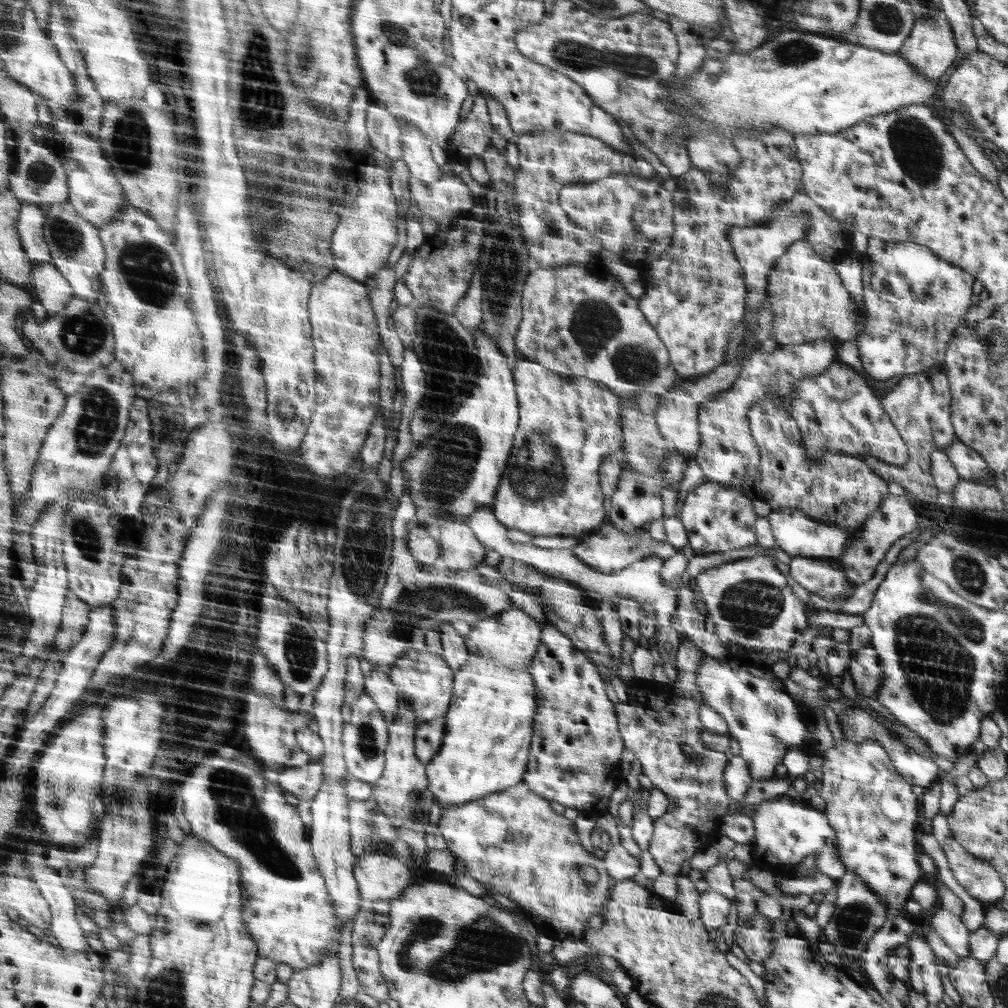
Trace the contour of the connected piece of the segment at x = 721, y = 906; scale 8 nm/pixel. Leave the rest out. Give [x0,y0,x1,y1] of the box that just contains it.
[699,887,730,936]

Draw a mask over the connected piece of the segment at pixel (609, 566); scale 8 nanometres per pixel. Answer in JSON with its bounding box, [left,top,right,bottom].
[573,522,677,573]

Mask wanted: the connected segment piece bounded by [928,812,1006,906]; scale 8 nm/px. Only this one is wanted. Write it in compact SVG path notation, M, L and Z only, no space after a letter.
M937 813L928 823L932 827L932 833L938 840L958 884L970 896L986 906L1000 900L1006 888L1000 873L986 862L972 859L972 856L956 842L944 814Z

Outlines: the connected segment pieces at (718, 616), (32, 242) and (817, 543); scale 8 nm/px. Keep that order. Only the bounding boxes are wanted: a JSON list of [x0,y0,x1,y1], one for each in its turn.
[[696,557,809,650],[18,203,54,267],[767,509,851,560]]

